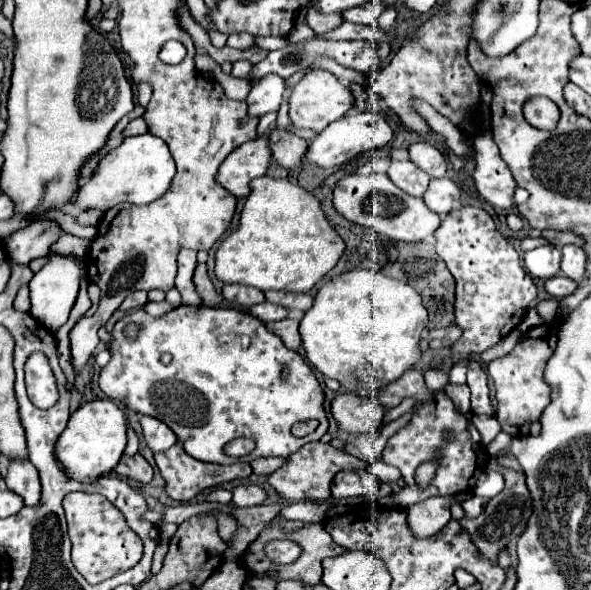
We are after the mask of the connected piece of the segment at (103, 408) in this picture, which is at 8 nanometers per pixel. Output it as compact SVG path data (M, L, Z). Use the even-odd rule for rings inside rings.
M110 399L88 401L70 415L68 427L64 429L56 443L56 455L62 467L68 471L68 475L72 475L72 479L92 483L92 479L98 479L100 475L112 471L118 465L128 443L126 431L128 431L126 415L114 401Z

